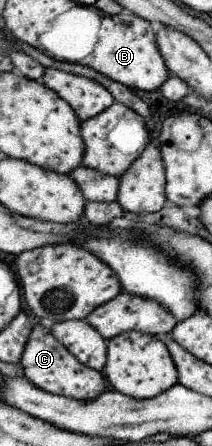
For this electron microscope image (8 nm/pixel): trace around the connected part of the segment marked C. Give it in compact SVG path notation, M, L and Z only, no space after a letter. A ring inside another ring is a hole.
M44 322L32 328L19 366L25 374L24 376L37 388L57 396L90 401L106 389L106 381L104 381L102 372L86 367L81 361L78 361Z

